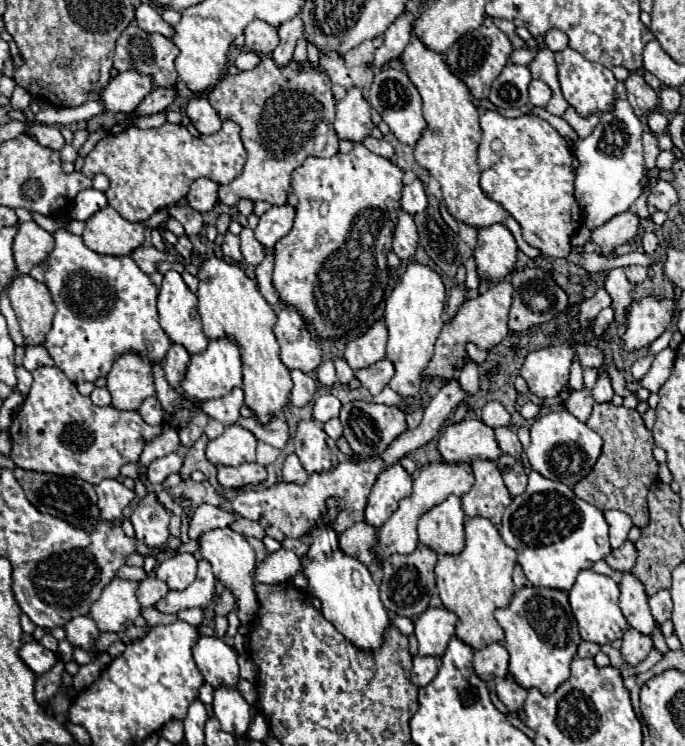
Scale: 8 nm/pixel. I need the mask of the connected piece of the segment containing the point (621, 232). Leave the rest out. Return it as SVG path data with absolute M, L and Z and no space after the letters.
M631 211L615 215L605 225L591 231L591 243L599 247L601 255L611 255L615 247L631 243L639 233L639 217Z

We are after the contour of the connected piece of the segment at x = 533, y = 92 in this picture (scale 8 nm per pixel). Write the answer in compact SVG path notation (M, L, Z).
M533 79L531 85L529 85L529 101L531 105L537 105L537 107L545 107L551 99L551 89L547 83L539 81L539 79Z

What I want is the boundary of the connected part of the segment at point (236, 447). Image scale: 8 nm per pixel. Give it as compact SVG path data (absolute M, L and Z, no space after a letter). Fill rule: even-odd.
M241 425L225 427L223 435L209 441L207 459L213 465L241 465L247 461L255 461L257 439L251 431Z

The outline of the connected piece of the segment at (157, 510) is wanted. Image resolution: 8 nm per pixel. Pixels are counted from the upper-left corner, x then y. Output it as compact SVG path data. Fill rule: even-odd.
M147 493L137 509L131 513L129 521L135 527L135 535L139 541L147 543L149 547L165 547L167 545L167 525L169 525L169 513L165 507L157 503L157 497L153 493Z

